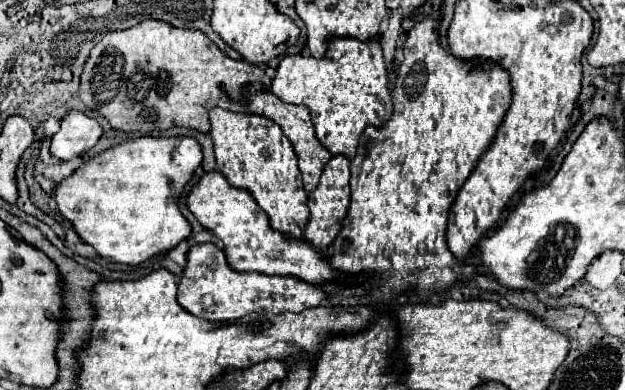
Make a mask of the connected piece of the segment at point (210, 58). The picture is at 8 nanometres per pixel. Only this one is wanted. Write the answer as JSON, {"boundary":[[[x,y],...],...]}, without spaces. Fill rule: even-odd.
{"boundary":[[[142,20],[132,28],[108,32],[104,40],[100,40],[92,48],[80,76],[80,100],[86,108],[104,116],[114,130],[122,130],[122,132],[154,132],[154,130],[164,132],[172,126],[186,126],[206,134],[210,130],[208,112],[216,106],[232,112],[266,116],[276,124],[280,124],[282,132],[292,142],[294,152],[298,156],[304,190],[310,194],[316,188],[320,174],[328,164],[328,160],[332,158],[332,154],[326,148],[322,148],[322,144],[318,142],[308,108],[290,106],[282,102],[272,94],[270,86],[272,80],[264,74],[260,66],[228,58],[214,42],[208,40],[204,32],[198,32],[196,28],[174,28],[172,24],[166,24],[162,20]]]}

